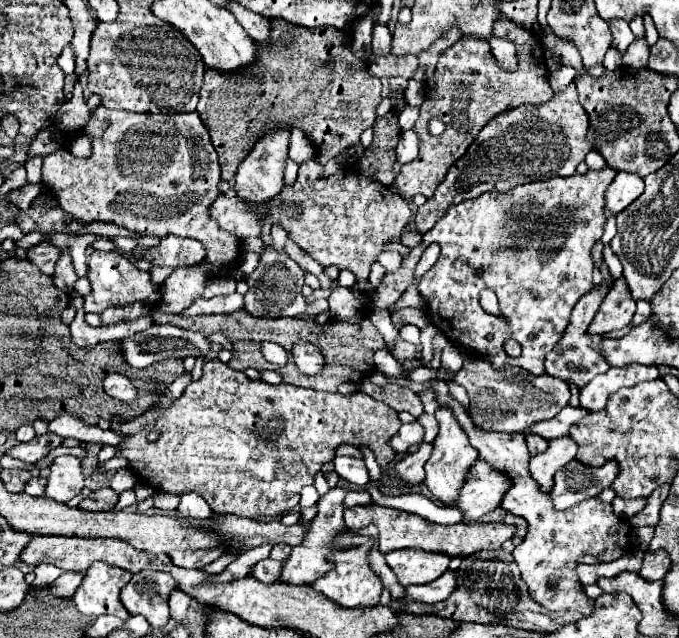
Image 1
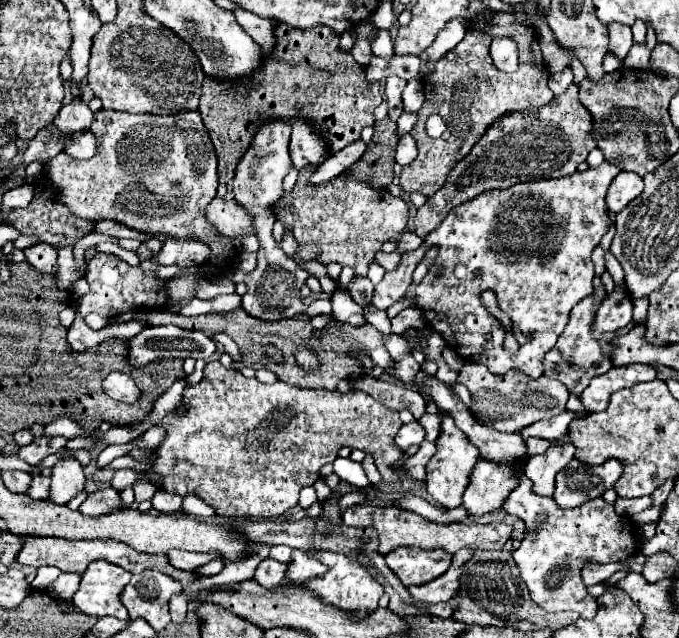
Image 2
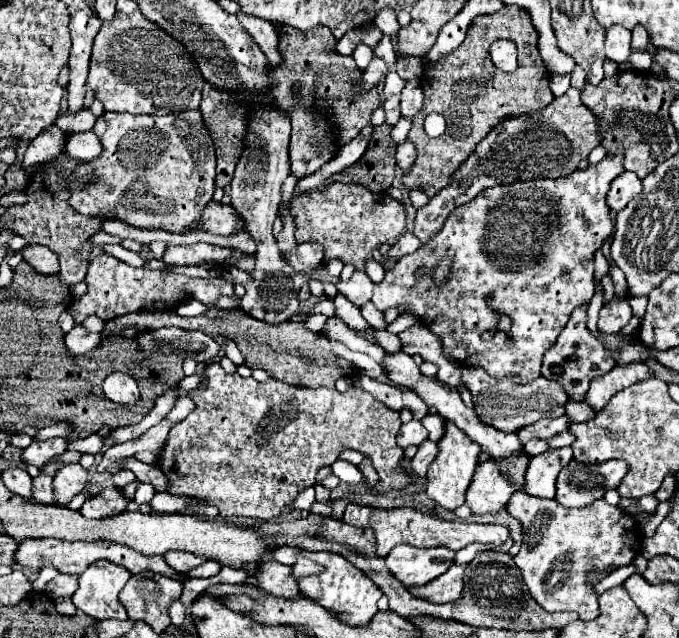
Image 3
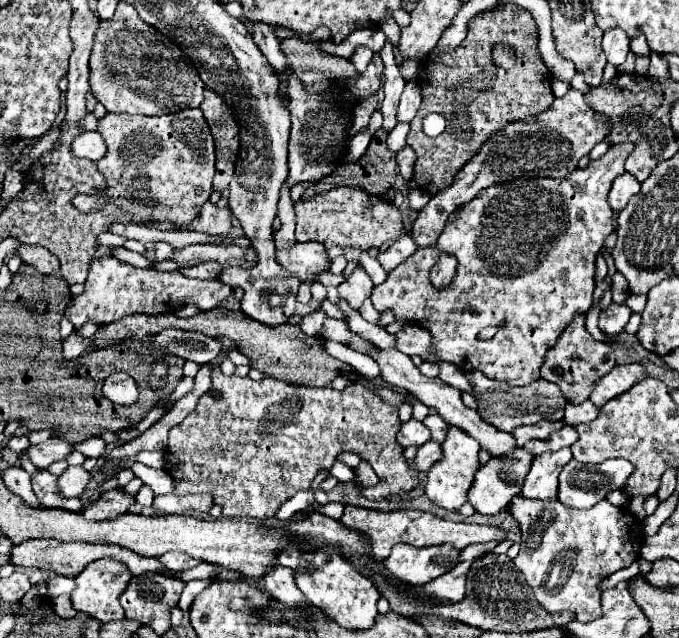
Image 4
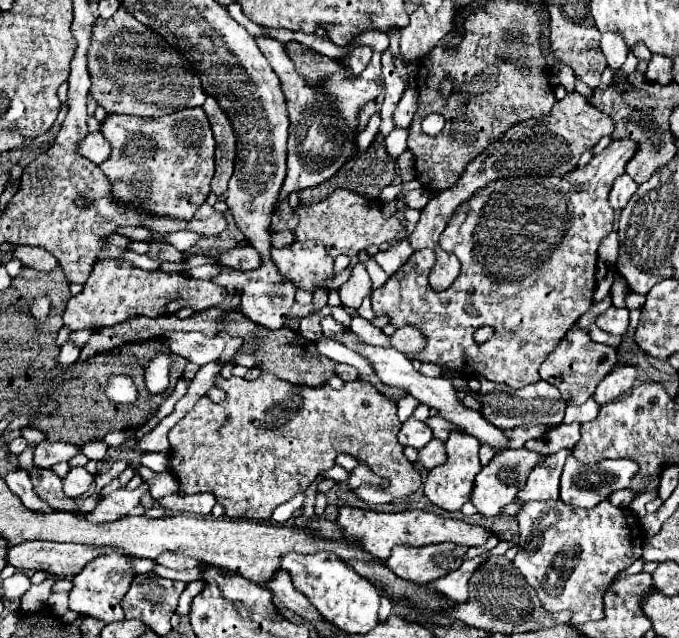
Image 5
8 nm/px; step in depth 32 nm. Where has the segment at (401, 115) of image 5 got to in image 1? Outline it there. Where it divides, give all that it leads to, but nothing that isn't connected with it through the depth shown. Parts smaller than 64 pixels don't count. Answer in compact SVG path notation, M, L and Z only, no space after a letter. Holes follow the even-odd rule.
M410 80L406 90L404 90L404 98L406 98L406 104L408 106L420 106L422 100L424 100L424 94L420 90L420 84L416 80Z

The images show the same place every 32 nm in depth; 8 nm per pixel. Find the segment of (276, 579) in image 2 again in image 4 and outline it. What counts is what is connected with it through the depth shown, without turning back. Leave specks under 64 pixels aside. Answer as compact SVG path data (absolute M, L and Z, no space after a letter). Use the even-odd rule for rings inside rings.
M276 566L268 576L264 576L264 590L272 594L272 598L288 604L288 608L308 608L308 600L296 588L292 570Z

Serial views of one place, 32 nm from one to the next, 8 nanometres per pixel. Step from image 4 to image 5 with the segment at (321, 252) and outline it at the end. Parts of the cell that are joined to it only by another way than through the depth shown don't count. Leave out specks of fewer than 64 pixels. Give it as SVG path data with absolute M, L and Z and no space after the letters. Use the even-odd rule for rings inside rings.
M294 240L282 250L272 248L270 256L280 276L296 284L296 288L304 288L310 294L314 294L316 288L324 288L326 292L332 290L332 286L328 286L328 280L336 276L334 258L326 252L324 244L316 240Z

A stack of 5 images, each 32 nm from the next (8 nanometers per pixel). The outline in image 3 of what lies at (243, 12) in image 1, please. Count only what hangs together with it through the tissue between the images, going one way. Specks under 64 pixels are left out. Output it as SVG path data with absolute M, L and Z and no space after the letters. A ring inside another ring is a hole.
M238 14L240 24L246 28L246 32L254 38L254 42L260 46L260 50L268 56L272 66L280 66L282 56L278 52L278 34L276 28L260 18L254 16L246 16L246 14Z

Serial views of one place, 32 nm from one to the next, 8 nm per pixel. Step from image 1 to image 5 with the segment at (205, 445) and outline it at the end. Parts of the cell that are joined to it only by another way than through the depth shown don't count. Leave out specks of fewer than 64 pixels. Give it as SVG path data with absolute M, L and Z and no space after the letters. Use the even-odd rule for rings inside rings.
M262 372L254 382L234 376L230 380L224 380L218 376L216 386L228 394L226 400L214 404L208 396L202 396L196 402L184 420L170 430L170 458L172 472L176 474L174 478L182 486L180 494L212 492L216 494L218 504L226 508L226 516L230 518L248 518L258 522L268 520L276 506L288 502L298 492L304 492L316 480L318 472L332 468L338 454L354 456L358 462L368 464L374 474L390 482L386 490L368 484L358 486L354 490L356 496L368 504L390 504L414 494L422 484L420 472L404 456L404 446L396 438L402 426L396 416L396 402L386 398L366 378L346 382L340 390L332 390L328 386L292 386L274 374Z

